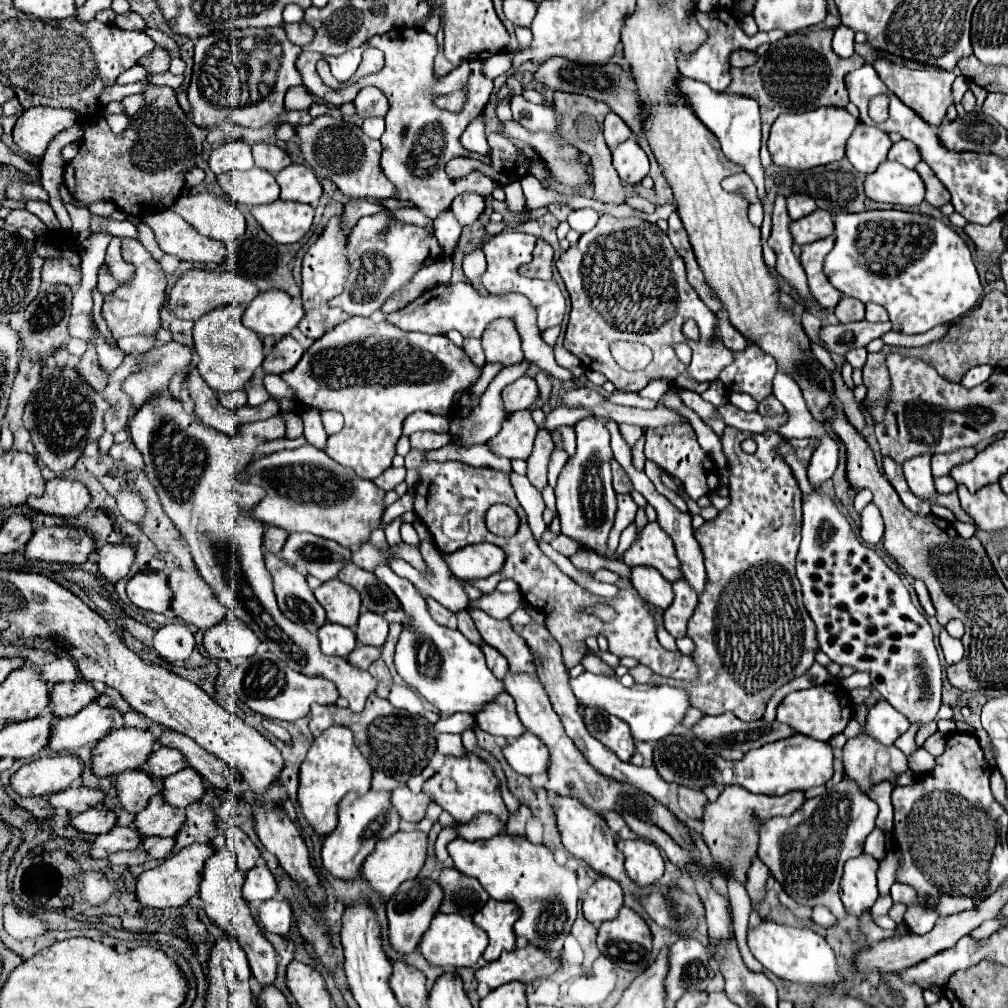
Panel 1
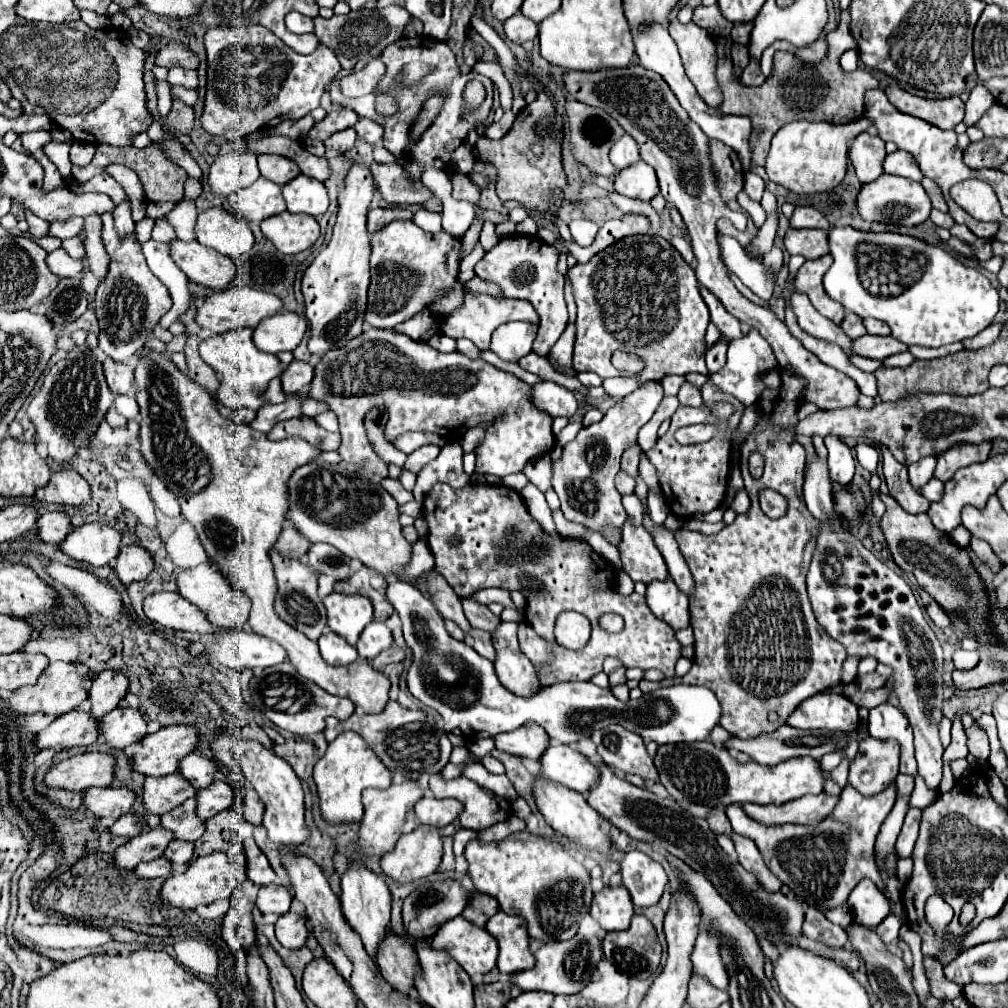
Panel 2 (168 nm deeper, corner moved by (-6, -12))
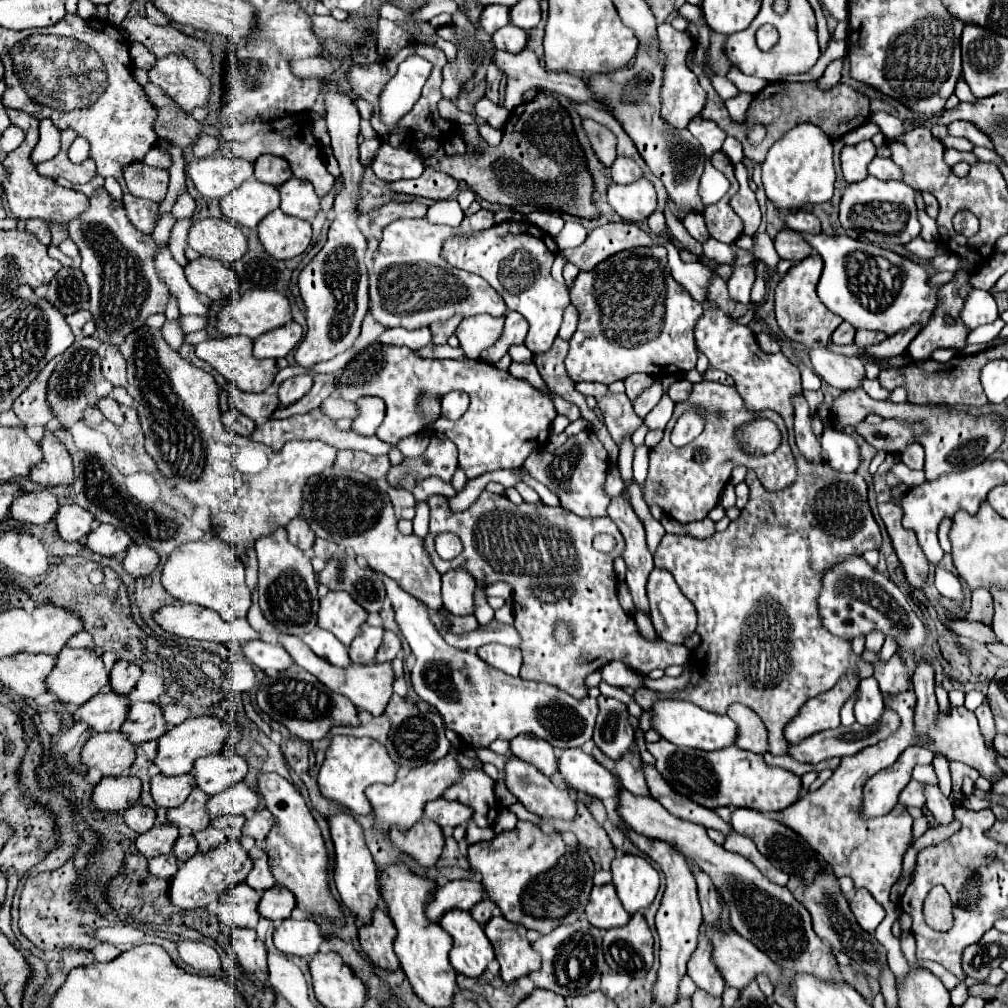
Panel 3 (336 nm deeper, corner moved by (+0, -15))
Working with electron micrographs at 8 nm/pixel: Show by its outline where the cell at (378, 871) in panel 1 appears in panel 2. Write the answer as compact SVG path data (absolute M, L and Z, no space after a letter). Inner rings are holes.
M417 826L411 834L397 840L395 850L381 858L385 876L407 884L433 874L441 862L443 844L437 828Z

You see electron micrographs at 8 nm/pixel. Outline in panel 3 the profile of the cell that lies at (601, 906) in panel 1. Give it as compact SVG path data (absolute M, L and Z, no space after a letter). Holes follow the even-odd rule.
M613 883L593 887L585 913L587 913L589 923L597 929L623 927L631 919L631 915L623 909L621 899L617 897Z

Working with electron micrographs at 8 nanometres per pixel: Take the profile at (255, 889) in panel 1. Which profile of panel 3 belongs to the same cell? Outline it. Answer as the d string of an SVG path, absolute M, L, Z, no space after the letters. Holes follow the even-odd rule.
M271 887L263 893L259 913L267 919L287 919L295 909L295 895L285 887Z

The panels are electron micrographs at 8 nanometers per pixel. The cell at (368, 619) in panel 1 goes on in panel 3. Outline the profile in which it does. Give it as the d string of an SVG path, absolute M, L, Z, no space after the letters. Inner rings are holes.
M365 623L365 627L361 627L361 635L351 643L349 647L349 657L353 663L373 663L375 661L375 653L381 645L383 639L383 627L373 627L369 623Z

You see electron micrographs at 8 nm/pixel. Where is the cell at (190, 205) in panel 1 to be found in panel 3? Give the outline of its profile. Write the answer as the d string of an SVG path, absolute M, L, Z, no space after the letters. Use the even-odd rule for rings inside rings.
M201 219L189 229L189 245L209 259L219 259L227 267L247 251L247 239L239 227L225 219Z

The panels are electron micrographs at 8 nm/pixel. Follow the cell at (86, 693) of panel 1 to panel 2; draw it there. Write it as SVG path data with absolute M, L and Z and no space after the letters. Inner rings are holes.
M105 670L97 674L91 682L91 688L87 690L91 698L91 716L103 718L107 712L117 708L117 704L123 700L127 692L127 686L129 686L129 680L119 672Z

